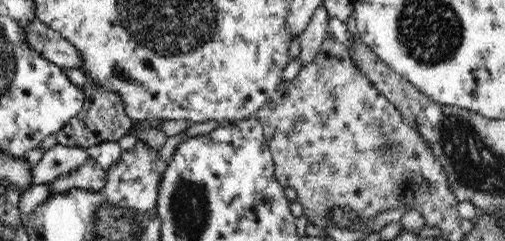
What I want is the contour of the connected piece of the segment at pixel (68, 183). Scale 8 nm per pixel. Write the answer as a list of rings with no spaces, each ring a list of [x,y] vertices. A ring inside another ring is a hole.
[[[89,157],[85,165],[48,184],[52,194],[64,194],[74,188],[101,191],[105,183],[107,183],[106,170],[95,159]]]

